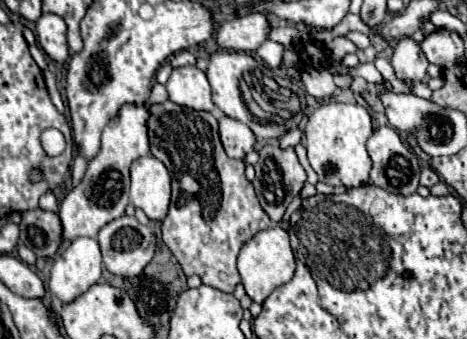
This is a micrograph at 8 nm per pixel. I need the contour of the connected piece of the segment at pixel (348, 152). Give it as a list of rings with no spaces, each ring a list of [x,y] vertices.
[[[330,102],[318,106],[306,124],[306,150],[312,170],[318,174],[318,180],[330,186],[364,186],[368,184],[368,174],[372,160],[366,152],[366,140],[372,136],[372,122],[366,108],[358,104],[340,104]]]

